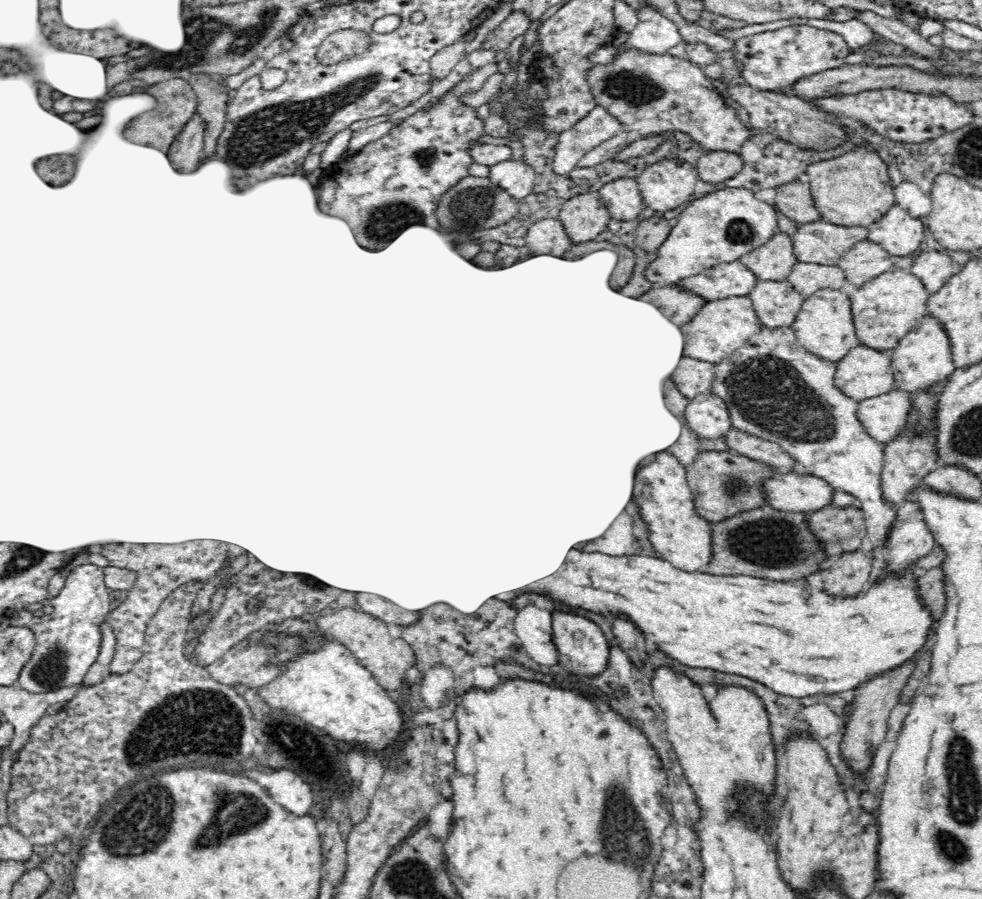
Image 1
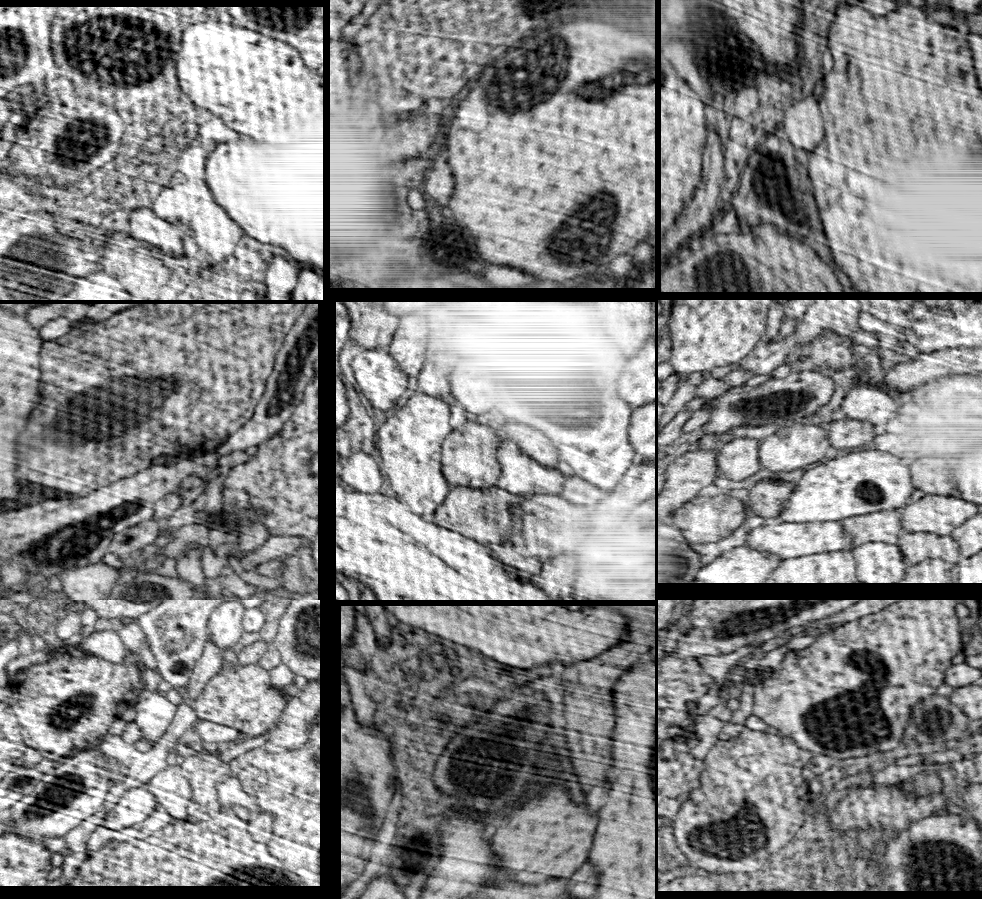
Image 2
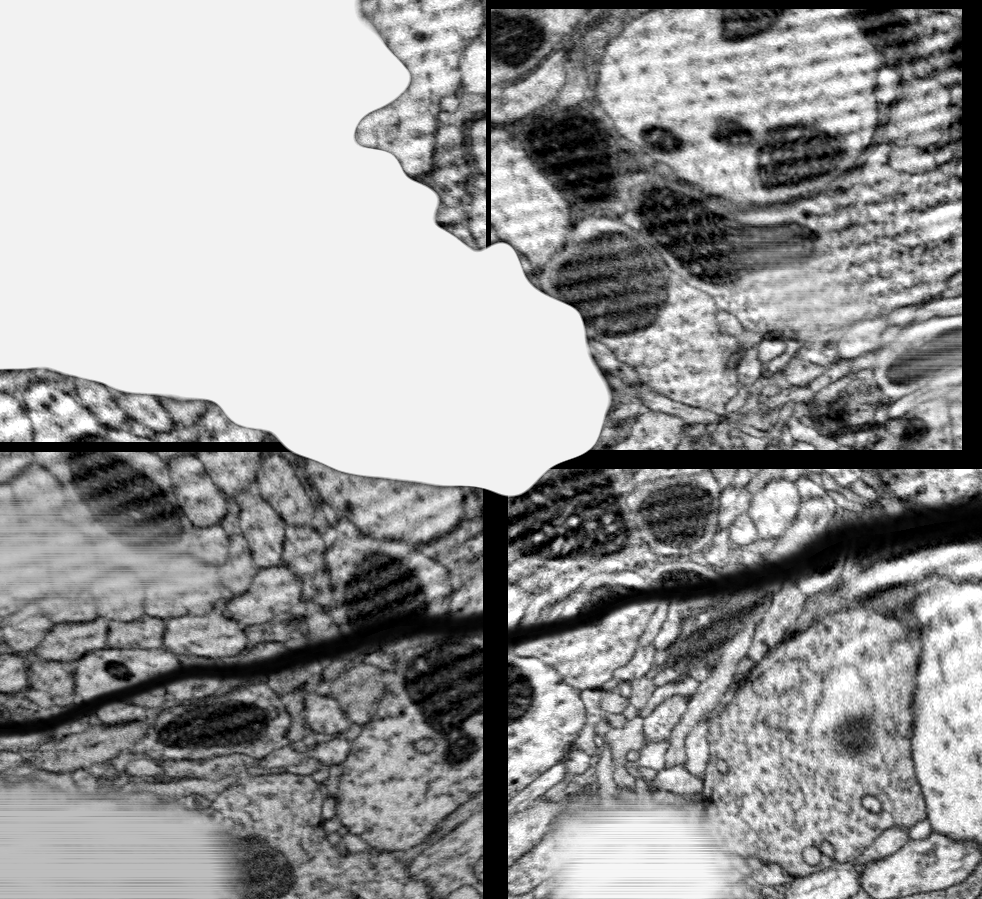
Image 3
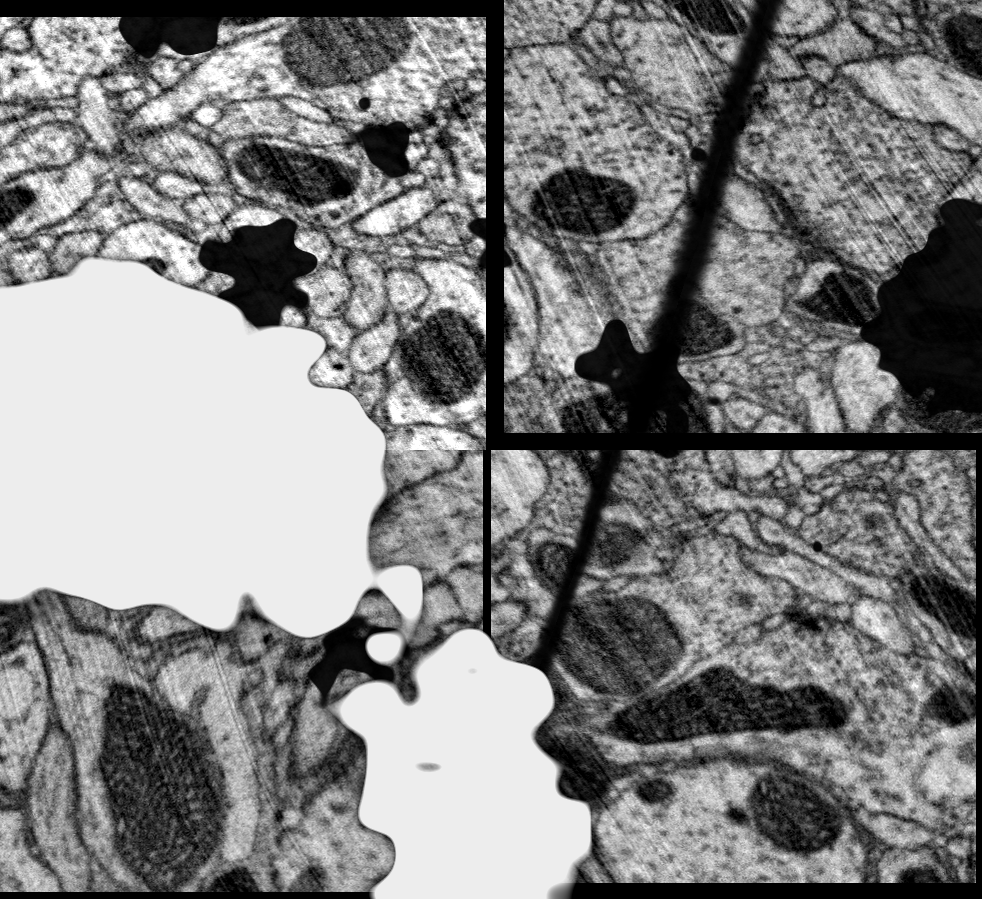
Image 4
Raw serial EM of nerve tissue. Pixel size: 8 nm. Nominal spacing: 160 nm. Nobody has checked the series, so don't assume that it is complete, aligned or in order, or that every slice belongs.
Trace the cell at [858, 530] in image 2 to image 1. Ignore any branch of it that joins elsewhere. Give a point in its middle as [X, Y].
[772, 262]

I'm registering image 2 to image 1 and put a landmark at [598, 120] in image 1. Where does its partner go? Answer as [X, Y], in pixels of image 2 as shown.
[749, 361]

